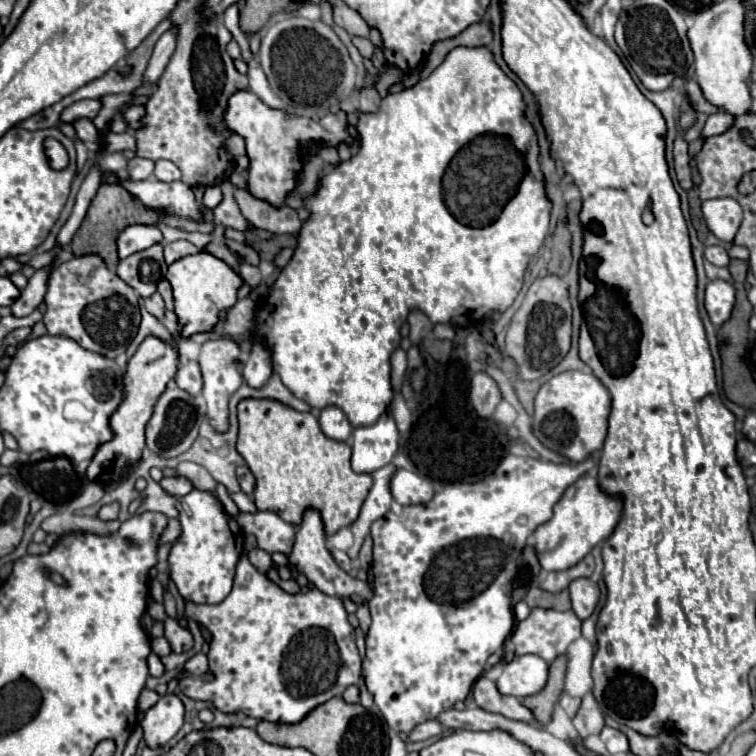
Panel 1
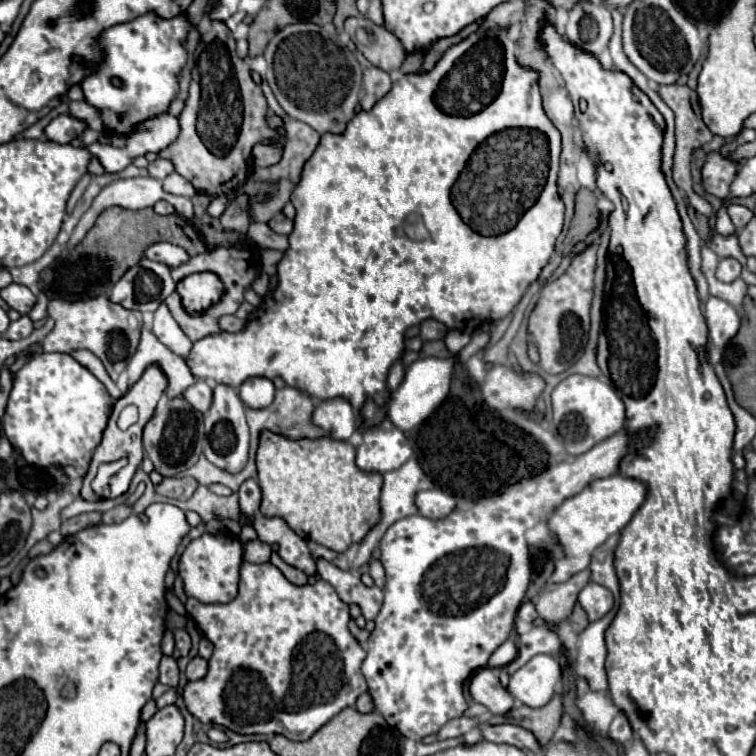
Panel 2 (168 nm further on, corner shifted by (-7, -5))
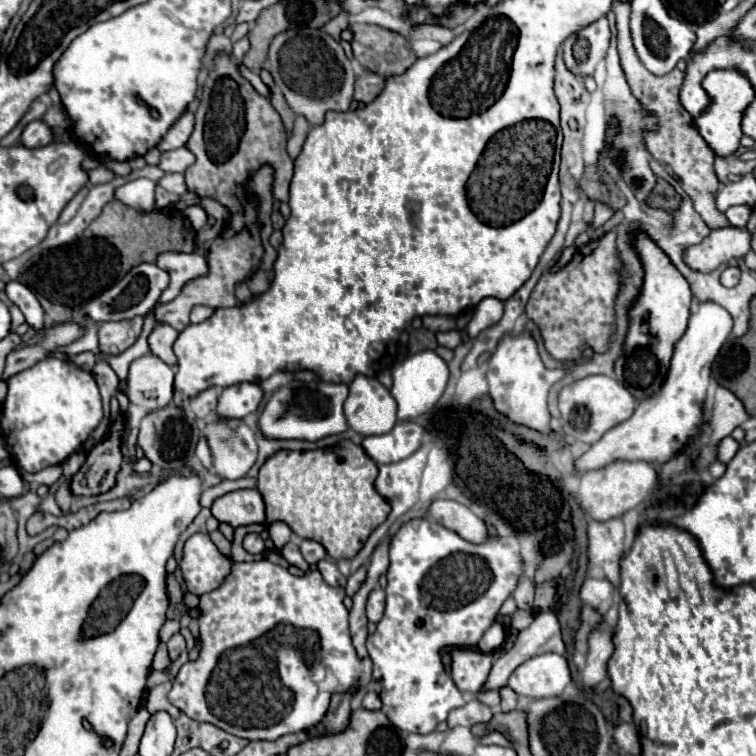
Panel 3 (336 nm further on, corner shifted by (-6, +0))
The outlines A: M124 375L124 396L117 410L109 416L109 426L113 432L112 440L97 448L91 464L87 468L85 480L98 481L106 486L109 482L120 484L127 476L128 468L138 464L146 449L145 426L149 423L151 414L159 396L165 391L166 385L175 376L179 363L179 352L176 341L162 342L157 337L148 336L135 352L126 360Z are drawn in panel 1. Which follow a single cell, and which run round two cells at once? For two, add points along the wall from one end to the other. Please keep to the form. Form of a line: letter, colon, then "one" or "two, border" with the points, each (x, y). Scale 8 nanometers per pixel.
A: one

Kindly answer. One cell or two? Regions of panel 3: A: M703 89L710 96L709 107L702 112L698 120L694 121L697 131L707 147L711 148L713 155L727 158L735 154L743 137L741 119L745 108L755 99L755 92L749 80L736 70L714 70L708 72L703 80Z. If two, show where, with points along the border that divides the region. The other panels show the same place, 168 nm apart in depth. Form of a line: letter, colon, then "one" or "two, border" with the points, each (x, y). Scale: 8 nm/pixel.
A: one

